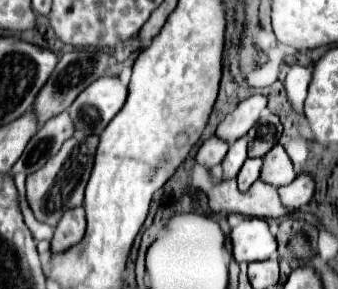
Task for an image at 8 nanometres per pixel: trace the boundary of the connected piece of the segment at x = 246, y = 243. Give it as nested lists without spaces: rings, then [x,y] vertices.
[[[245,219],[231,231],[233,257],[237,263],[265,261],[275,255],[277,241],[265,219]]]

